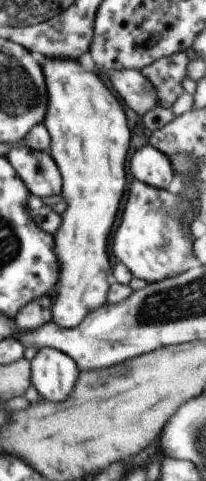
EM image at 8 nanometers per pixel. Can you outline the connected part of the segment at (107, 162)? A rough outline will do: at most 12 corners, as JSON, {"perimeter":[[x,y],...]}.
{"perimeter":[[41,59],[66,210],[52,321],[107,302],[132,131],[78,60]]}

